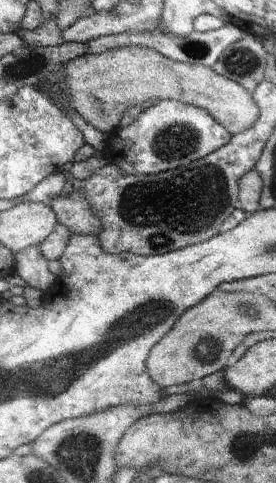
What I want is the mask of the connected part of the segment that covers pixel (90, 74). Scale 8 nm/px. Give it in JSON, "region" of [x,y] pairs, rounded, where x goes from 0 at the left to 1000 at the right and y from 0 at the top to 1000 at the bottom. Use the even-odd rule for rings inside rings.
{"region":[[[540,89],[409,97],[351,112],[315,108],[254,124],[236,137],[225,174],[239,213],[192,184],[178,186],[159,174],[141,180],[221,228],[272,230],[315,257],[402,280],[428,267],[453,226],[529,207],[634,205],[732,224],[837,282],[913,263],[942,238],[913,193],[862,170],[786,153],[768,139],[620,124]]]}

